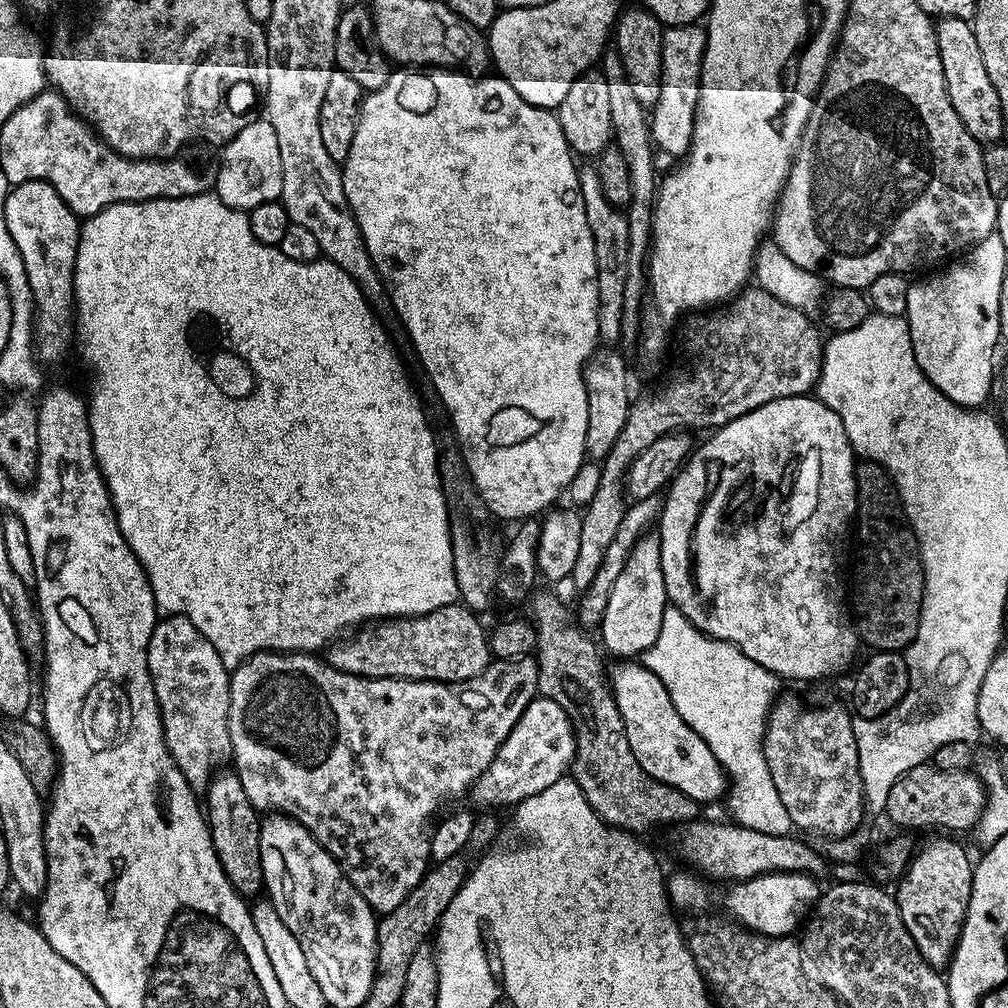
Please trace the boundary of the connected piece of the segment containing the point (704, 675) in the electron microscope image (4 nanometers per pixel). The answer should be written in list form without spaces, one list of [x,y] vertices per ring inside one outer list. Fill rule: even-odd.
[[[674,606],[665,608],[662,630],[658,630],[654,646],[643,652],[642,662],[651,672],[658,674],[662,686],[666,686],[666,694],[670,694],[670,702],[674,702],[674,710],[678,710],[686,726],[693,728],[698,738],[710,746],[710,754],[718,758],[731,777],[730,795],[727,797],[728,808],[732,811],[731,819],[743,828],[758,830],[758,834],[789,835],[794,825],[790,814],[786,814],[786,806],[782,806],[782,798],[778,798],[778,789],[774,786],[774,778],[770,778],[770,766],[766,766],[764,753],[764,728],[768,725],[768,714],[781,691],[781,681],[770,670],[758,666],[758,662],[746,658],[741,648],[699,632],[682,614],[682,610]]]

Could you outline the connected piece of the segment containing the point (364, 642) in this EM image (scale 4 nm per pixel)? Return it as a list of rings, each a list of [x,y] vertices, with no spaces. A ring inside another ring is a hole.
[[[457,602],[430,614],[372,622],[352,634],[357,636],[333,643],[327,649],[326,662],[343,672],[368,676],[372,680],[441,680],[444,684],[457,684],[488,669],[489,633],[486,628],[484,632],[480,619],[472,609]]]

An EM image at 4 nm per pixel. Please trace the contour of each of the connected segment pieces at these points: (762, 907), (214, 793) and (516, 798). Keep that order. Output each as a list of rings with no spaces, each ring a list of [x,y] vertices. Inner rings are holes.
[[[767,872],[765,876],[755,876],[753,880],[741,880],[731,885],[724,904],[728,907],[727,915],[739,922],[743,927],[761,936],[793,935],[796,927],[805,923],[806,917],[815,909],[816,901],[822,895],[821,885],[816,885],[811,875],[802,872]]]
[[[220,770],[213,775],[206,789],[206,819],[212,835],[212,845],[218,854],[218,862],[226,874],[226,878],[234,886],[241,897],[256,898],[264,888],[262,874],[262,858],[260,857],[260,825],[261,813],[246,798],[246,790],[242,790],[240,776],[235,770]]]
[[[537,695],[536,699],[526,706],[526,710],[518,718],[514,730],[510,730],[510,734],[502,742],[494,762],[490,762],[488,769],[476,779],[474,785],[476,800],[480,804],[509,804],[509,806],[515,806],[521,800],[537,796],[542,790],[546,790],[546,786],[554,786],[554,782],[565,779],[569,775],[572,760],[575,757],[576,735],[566,710],[562,710],[562,706],[558,706],[558,702]]]

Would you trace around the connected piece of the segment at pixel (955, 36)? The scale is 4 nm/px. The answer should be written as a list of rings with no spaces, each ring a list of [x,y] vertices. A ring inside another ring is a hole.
[[[939,17],[935,21],[938,56],[942,58],[942,72],[946,78],[946,94],[950,98],[950,106],[958,114],[958,118],[966,126],[968,133],[981,146],[993,145],[1003,141],[1006,121],[1002,118],[1002,106],[998,102],[998,90],[994,90],[994,82],[990,82],[990,74],[986,74],[986,62],[982,62],[982,50],[978,50],[978,38],[974,34],[971,23],[962,18]]]

